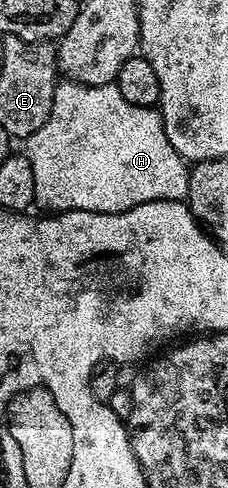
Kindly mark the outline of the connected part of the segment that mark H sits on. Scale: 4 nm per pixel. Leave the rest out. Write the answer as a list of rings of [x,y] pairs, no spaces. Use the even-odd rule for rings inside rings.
[[[60,80],[56,83],[54,92],[54,104],[50,108],[50,116],[38,132],[34,132],[26,139],[26,153],[30,160],[30,168],[34,168],[34,196],[35,205],[45,206],[48,212],[63,212],[66,210],[85,210],[86,212],[102,212],[103,214],[117,214],[126,212],[138,204],[150,204],[158,200],[167,202],[184,202],[188,196],[188,172],[189,163],[184,161],[183,156],[174,152],[174,144],[166,140],[164,121],[159,109],[150,106],[135,106],[130,104],[122,96],[122,92],[114,84],[107,86],[84,86],[81,82],[69,82]]]

